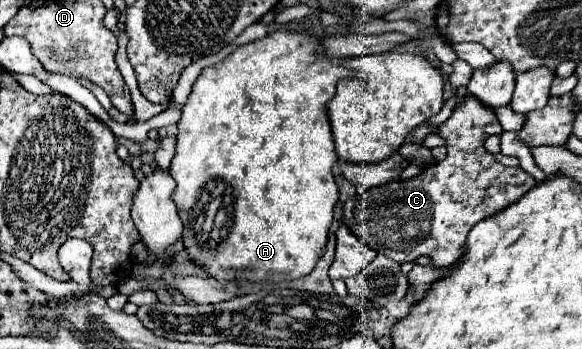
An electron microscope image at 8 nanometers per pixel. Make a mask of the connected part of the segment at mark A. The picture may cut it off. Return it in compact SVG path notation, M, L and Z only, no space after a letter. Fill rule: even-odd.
M276 30L260 40L254 40L250 44L238 46L230 56L226 56L222 62L208 66L202 70L198 80L192 86L192 94L188 102L184 104L182 118L178 122L178 140L176 140L176 156L172 158L172 178L176 180L174 190L174 202L178 206L178 214L184 222L182 242L190 254L190 258L204 266L204 270L214 276L220 282L234 280L234 278L248 278L248 280L294 280L300 276L306 276L312 272L316 260L320 258L320 252L326 244L328 230L332 224L332 210L338 202L338 186L332 176L332 166L336 164L338 156L334 152L334 138L332 138L332 126L326 112L326 104L334 96L334 86L342 78L354 78L360 74L342 66L342 58L332 58L324 54L322 36L300 32L300 30Z

